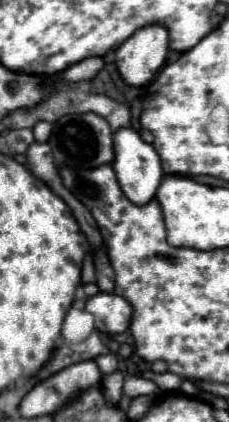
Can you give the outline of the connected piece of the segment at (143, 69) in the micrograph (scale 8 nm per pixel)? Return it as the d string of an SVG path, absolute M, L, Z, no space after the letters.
M145 26L117 48L115 64L125 84L145 86L163 68L167 52L167 30L161 26Z

